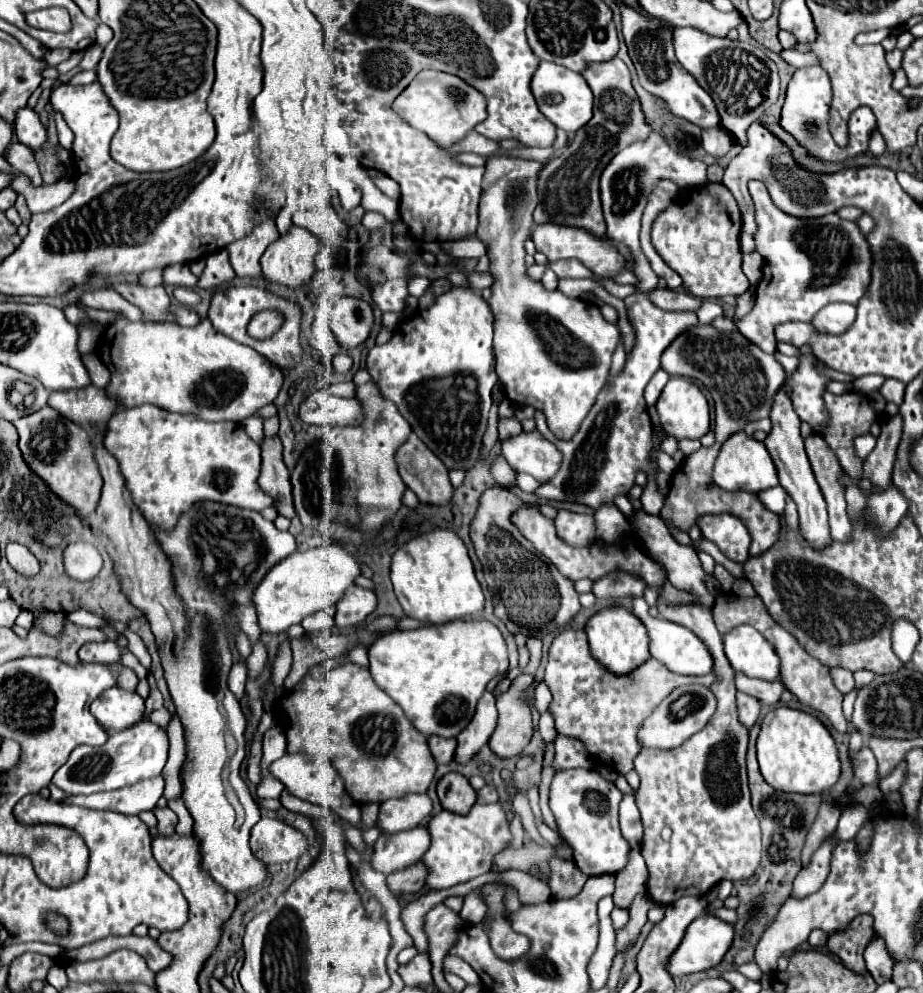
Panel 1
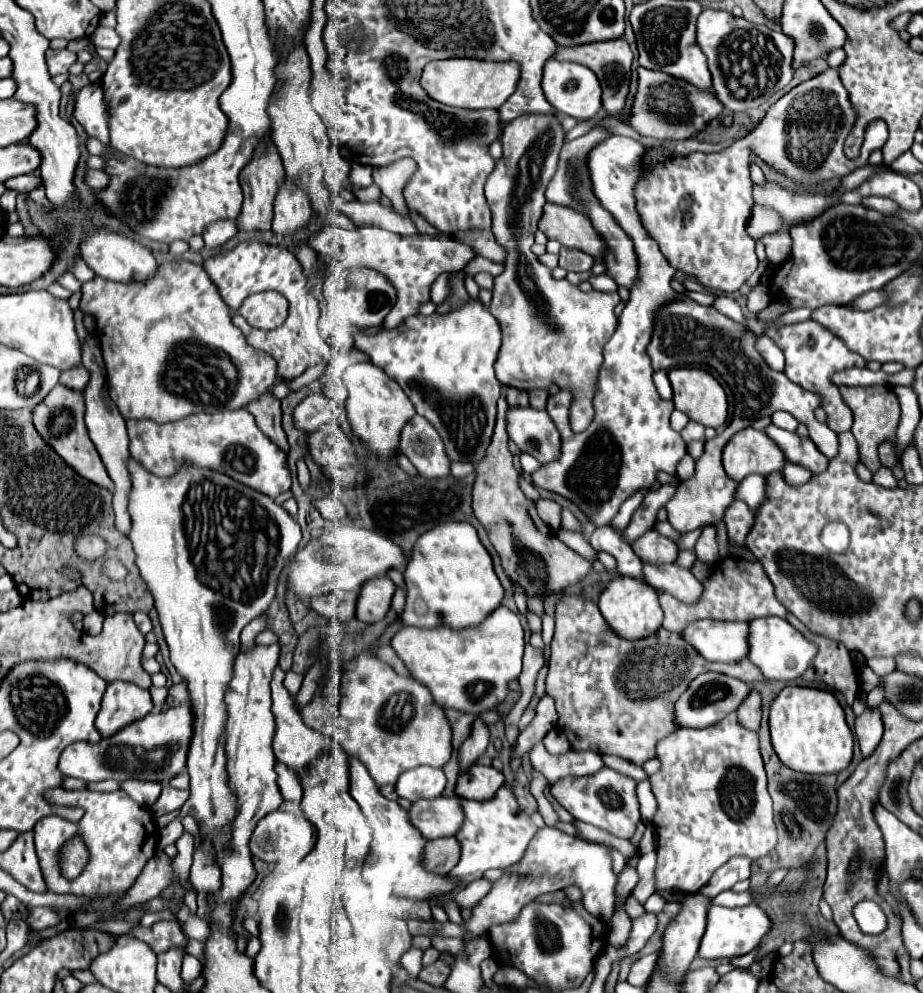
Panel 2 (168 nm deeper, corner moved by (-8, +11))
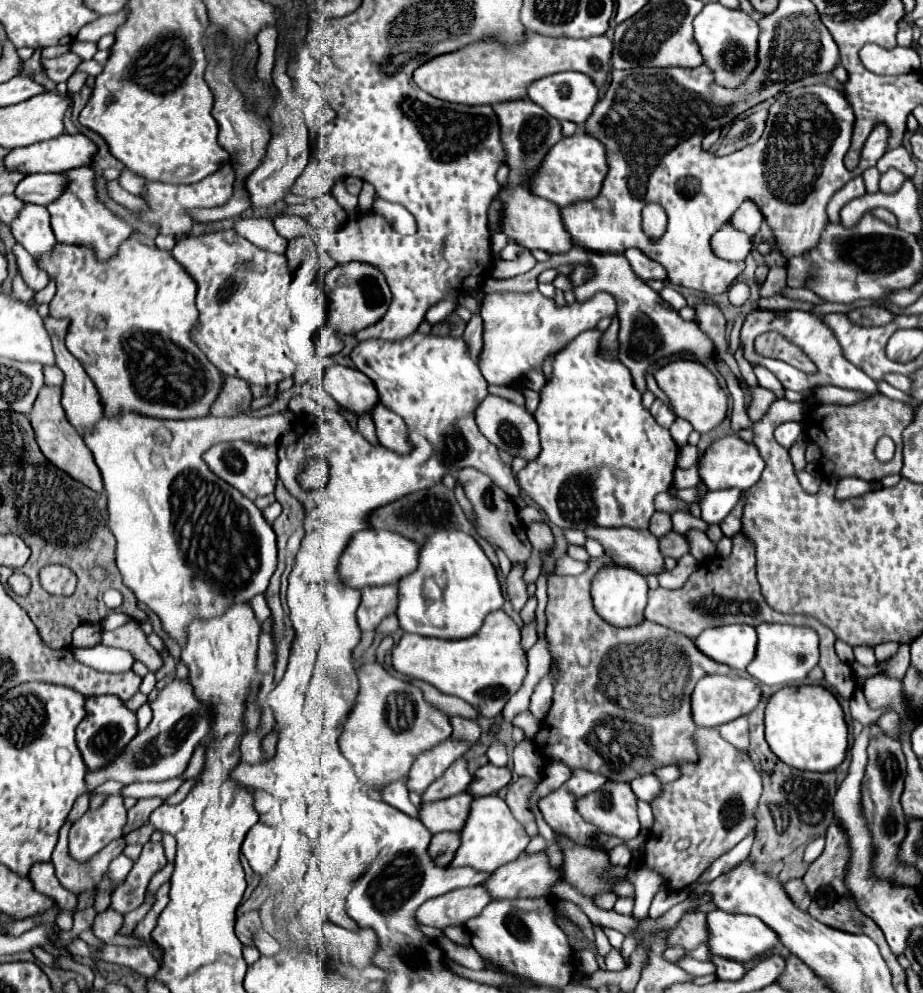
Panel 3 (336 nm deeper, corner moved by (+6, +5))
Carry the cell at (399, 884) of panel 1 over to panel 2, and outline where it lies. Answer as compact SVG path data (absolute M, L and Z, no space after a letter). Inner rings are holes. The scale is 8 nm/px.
M438 838L438 840L430 840L424 848L424 856L422 856L422 866L424 870L438 874L438 876L446 876L456 864L458 864L458 842L452 838Z

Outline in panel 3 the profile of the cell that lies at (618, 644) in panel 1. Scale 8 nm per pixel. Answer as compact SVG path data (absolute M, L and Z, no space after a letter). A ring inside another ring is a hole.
M602 566L592 580L592 600L596 612L612 626L634 626L644 620L644 606L648 600L648 584L646 578L628 566Z

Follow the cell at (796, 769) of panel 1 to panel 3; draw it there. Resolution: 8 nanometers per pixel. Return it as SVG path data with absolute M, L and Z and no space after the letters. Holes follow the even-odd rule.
M784 686L766 706L766 742L788 766L828 772L840 766L848 752L848 724L838 698L822 686Z

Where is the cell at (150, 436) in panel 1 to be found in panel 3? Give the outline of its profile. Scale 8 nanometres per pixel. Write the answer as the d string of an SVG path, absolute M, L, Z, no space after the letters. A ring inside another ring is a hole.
M246 440L222 442L222 444L212 446L204 454L204 460L216 476L226 480L234 488L238 488L242 492L242 496L246 496L250 500L274 492L274 486L276 486L276 480L278 480L278 476L276 476L276 466L278 466L276 446L258 446L258 444L252 444L252 442L246 442Z

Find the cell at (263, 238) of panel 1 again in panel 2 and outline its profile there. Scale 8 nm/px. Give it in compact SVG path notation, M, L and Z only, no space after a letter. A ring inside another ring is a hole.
M268 148L266 152L262 152L258 158L254 158L254 162L250 162L240 172L240 186L244 190L244 204L242 204L240 216L236 218L236 228L240 232L252 232L252 230L268 232L270 230L272 216L274 216L274 198L280 192L284 178L286 176L284 176L282 160L274 148Z

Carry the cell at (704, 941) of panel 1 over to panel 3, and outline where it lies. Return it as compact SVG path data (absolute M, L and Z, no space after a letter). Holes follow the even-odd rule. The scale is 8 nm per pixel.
M722 910L708 912L708 930L710 930L710 952L738 962L748 962L764 954L766 950L776 948L780 942L770 926L766 926L760 918L746 916L746 914L728 914Z

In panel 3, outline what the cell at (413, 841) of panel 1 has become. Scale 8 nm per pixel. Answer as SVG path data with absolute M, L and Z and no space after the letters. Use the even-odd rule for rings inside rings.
M458 794L448 800L438 800L432 804L420 806L420 822L428 826L432 834L444 832L444 830L462 830L468 814L470 814L470 802L474 798L470 794Z

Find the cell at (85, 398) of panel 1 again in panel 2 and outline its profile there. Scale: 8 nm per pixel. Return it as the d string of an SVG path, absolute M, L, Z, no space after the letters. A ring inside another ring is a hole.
M78 366L78 368L70 368L66 372L62 372L60 376L60 382L72 390L78 390L78 392L84 392L84 388L88 386L88 380L90 380L90 372L84 368L84 366Z

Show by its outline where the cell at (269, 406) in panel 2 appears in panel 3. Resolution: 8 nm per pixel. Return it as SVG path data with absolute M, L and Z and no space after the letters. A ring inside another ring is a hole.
M224 376L220 394L216 396L214 404L210 406L212 416L236 416L244 412L244 408L250 404L252 394L248 384L242 378L236 376Z

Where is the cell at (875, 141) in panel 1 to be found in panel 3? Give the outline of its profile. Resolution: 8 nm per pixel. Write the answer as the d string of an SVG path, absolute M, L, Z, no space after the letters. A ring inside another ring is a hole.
M868 168L864 174L862 174L862 178L864 178L864 184L866 184L866 192L878 192L878 178L880 178L880 172L878 172L878 168Z

